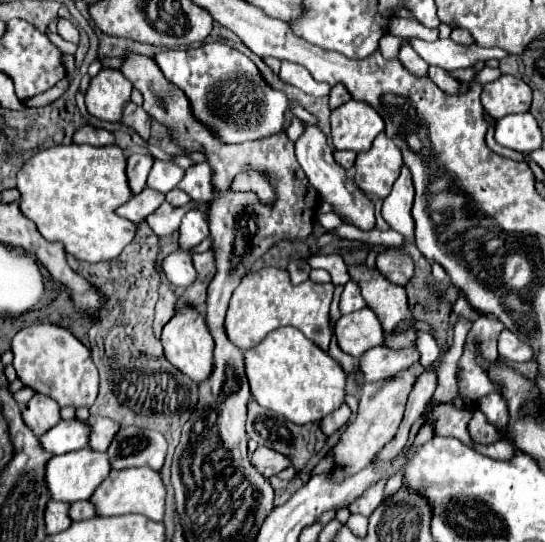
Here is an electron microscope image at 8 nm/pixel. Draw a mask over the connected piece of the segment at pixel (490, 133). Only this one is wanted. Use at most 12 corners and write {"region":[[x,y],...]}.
{"region":[[489,126],[485,141],[489,149],[515,161],[525,161],[521,152],[500,146]]}

